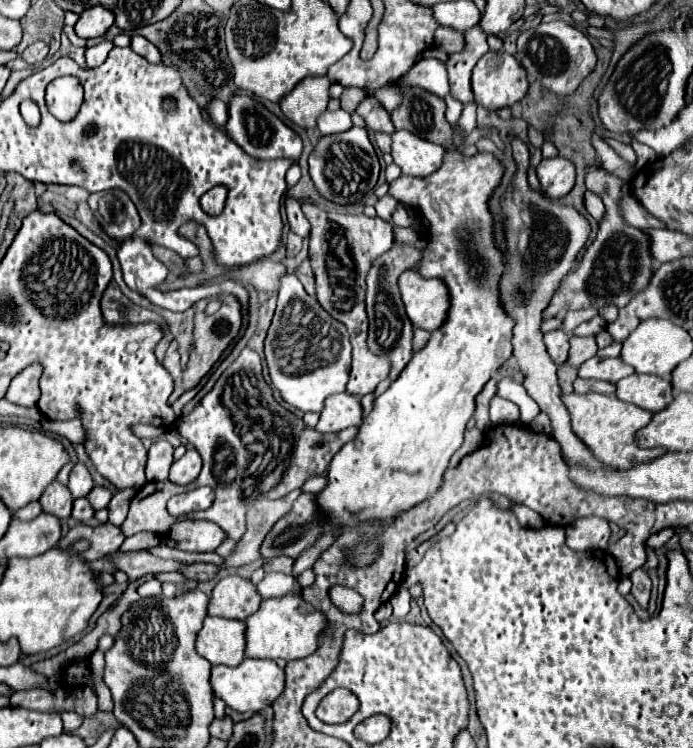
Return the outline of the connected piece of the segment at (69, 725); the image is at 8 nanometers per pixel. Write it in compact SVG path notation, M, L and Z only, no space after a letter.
M64 711L61 713L61 718L63 721L63 728L65 731L74 731L79 728L84 718L75 712Z

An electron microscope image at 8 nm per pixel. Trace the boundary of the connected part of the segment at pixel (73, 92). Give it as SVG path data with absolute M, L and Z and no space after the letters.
M63 76L63 78L55 78L47 86L45 98L47 98L49 112L59 120L69 122L81 108L84 101L84 90L77 78Z

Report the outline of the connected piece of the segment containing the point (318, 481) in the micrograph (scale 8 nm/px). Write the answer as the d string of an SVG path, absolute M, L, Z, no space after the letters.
M315 476L315 478L309 478L309 480L301 486L301 492L315 494L317 490L323 490L323 484L325 484L325 476Z

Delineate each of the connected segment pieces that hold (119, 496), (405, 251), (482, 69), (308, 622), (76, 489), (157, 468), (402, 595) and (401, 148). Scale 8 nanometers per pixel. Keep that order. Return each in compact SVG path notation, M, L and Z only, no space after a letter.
M119 490L111 502L109 502L109 522L115 526L121 526L125 516L127 516L127 508L129 508L129 500L133 498L131 490Z
M393 244L393 248L385 254L381 254L377 260L373 260L369 272L367 272L367 316L369 316L369 350L373 354L383 354L391 360L391 378L395 380L401 370L407 366L407 362L413 356L411 338L413 338L413 324L405 314L405 306L399 294L397 278L401 272L415 268L421 262L421 250L415 246L405 244Z
M505 50L487 52L473 68L475 102L487 110L513 108L529 88L525 68Z
M301 592L285 594L281 598L267 598L261 602L261 608L247 618L247 658L283 658L283 660L299 660L311 656L317 650L319 636L329 628L329 620L325 614L315 610L309 602L303 600Z
M75 464L71 476L69 476L69 490L73 492L75 498L81 498L81 496L87 496L93 488L93 478L89 474L89 470L85 468L85 464Z
M159 440L149 448L145 474L149 480L167 480L173 464L173 446L167 440Z
M399 588L393 594L393 616L395 618L403 618L409 612L409 600L411 600L411 594L407 588Z
M397 130L393 134L391 156L395 164L407 176L429 176L443 160L445 149L442 146L423 140L407 130Z

